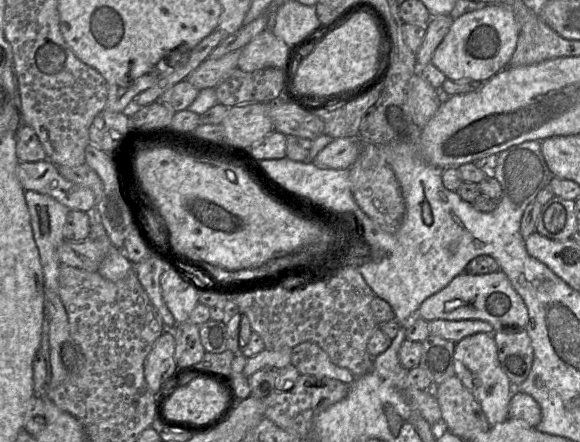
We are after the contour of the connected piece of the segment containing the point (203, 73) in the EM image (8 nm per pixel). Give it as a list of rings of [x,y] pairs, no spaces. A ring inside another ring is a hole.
[[[237,49],[219,59],[207,58],[185,80],[199,90],[215,88],[234,69],[238,68],[240,54],[241,49]]]

